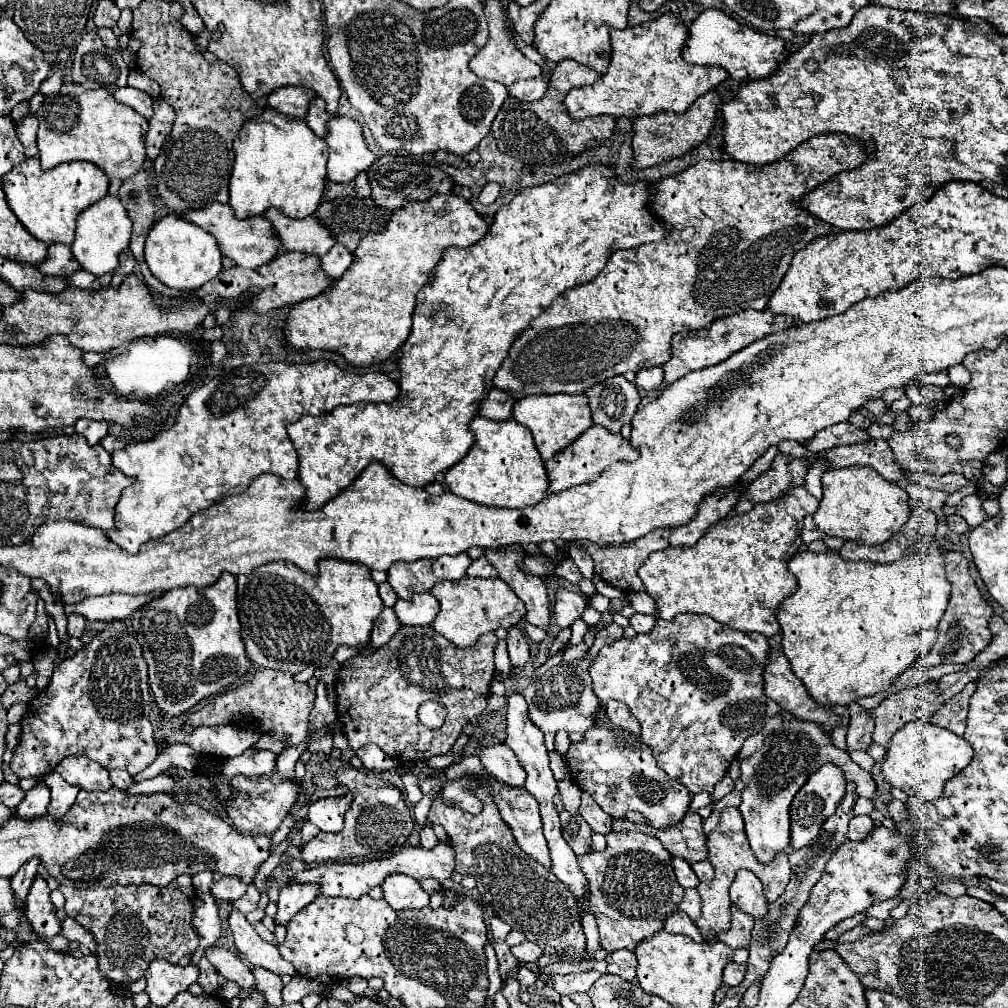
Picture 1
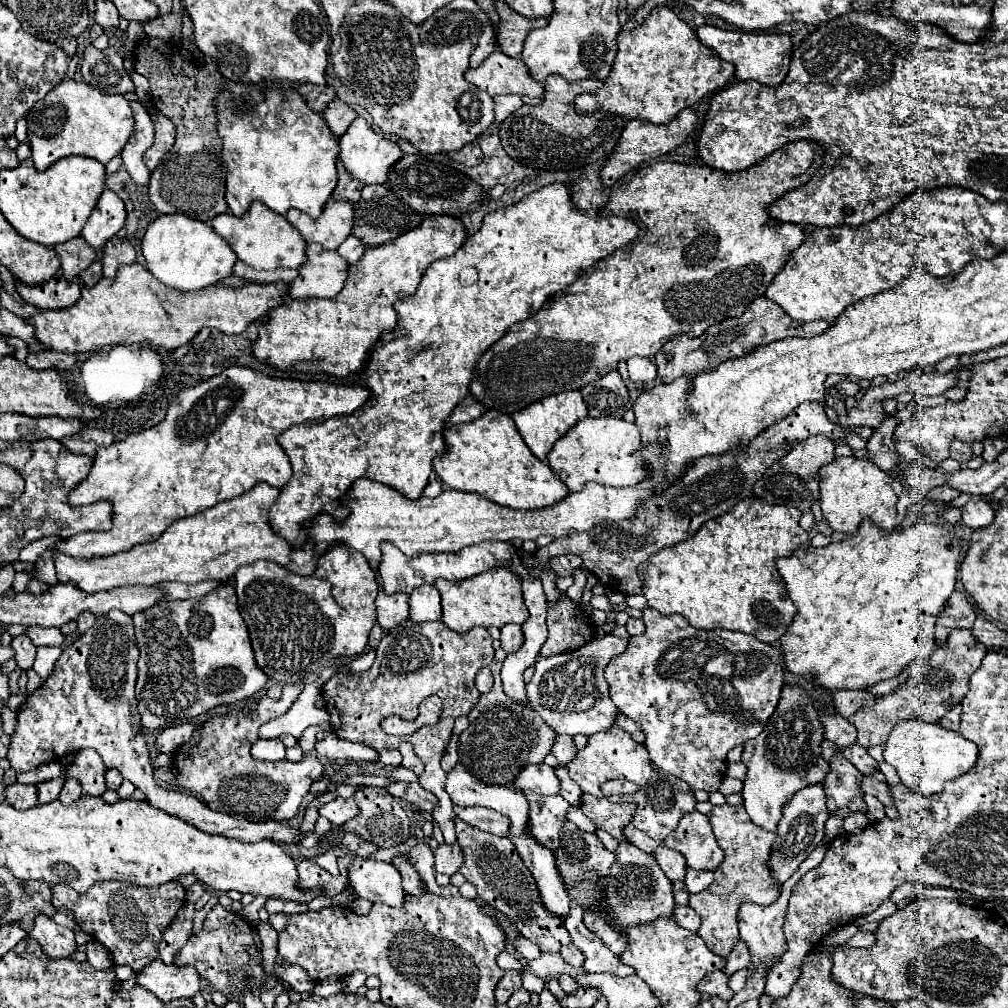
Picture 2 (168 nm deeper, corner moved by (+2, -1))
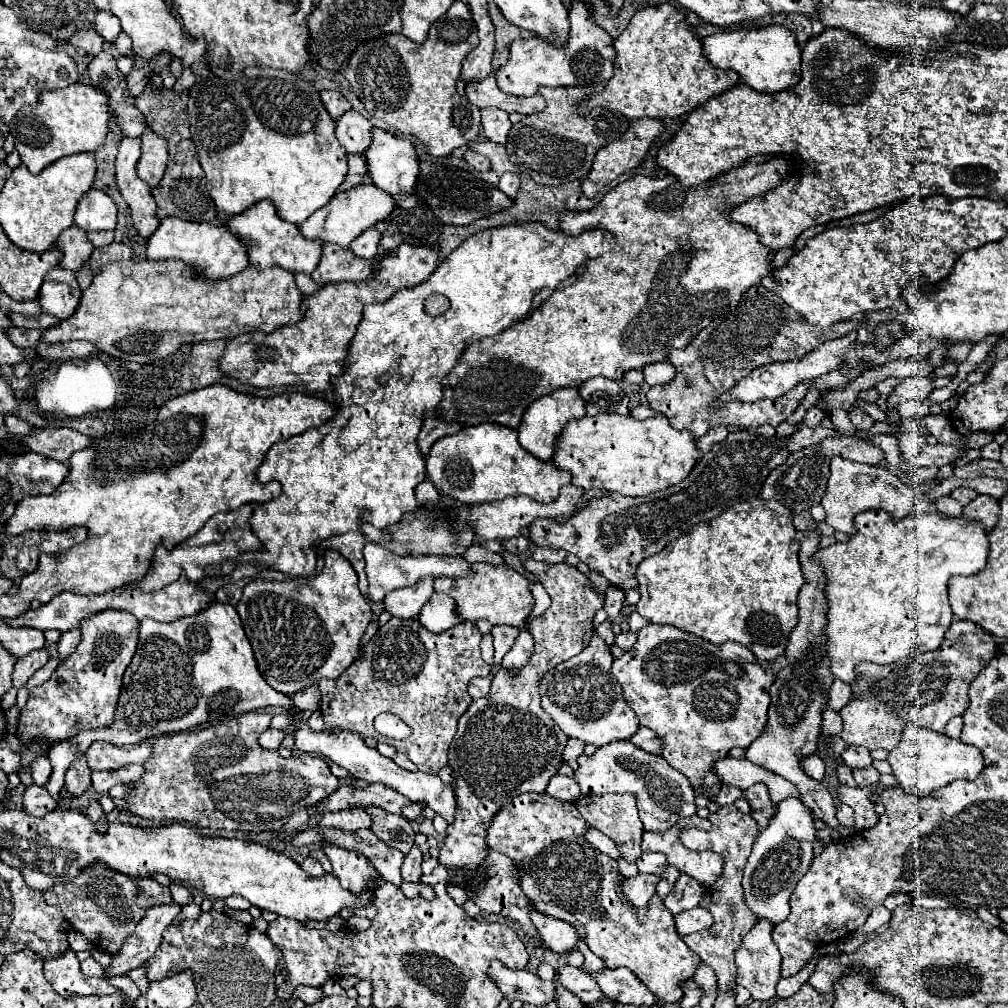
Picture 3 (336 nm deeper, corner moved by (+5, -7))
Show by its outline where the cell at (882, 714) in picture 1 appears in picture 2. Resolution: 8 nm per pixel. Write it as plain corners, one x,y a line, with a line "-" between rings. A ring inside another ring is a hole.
953,630
947,636
947,642
939,646
931,658
909,668
909,678
895,692
875,698
873,706
863,706
849,718
849,722
857,728
857,742
865,748
875,744
885,746
891,730
901,720
915,718
937,724
943,714
951,710
951,706
957,706
963,700
963,694
969,688
969,678
981,666
985,654
987,648
971,634
971,630

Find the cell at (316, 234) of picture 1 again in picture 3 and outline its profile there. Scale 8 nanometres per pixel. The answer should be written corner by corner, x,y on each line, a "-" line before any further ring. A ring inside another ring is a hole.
358,184
352,190
336,192
334,198
316,214
312,214
310,220
302,222
298,230
308,240
320,240
322,244
338,244
346,248
358,234
372,228
376,222
384,220
394,208
396,208
396,202
386,192
378,190
374,184

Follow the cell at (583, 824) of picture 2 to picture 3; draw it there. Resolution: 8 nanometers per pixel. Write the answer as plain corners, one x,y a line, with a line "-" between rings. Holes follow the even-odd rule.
588,828
588,830
584,832
584,838
586,838
594,848
598,848
602,854
612,856
614,860
620,858
620,852
618,852
616,844
614,844
606,834
602,834
600,830
596,830
596,828

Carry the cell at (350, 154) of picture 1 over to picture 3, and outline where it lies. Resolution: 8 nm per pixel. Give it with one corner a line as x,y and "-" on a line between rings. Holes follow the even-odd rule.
372,128
372,144
364,152
368,174
372,178
372,184
380,190
384,190
390,196
398,194
412,194
412,188
416,186
416,172
418,172
418,156
414,152
414,146
406,138
398,138
394,134
388,134
380,128

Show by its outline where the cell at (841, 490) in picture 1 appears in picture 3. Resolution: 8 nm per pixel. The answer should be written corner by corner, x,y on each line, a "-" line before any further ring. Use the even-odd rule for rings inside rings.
834,456
830,462
830,478
826,484
826,492
822,496
822,506
826,510
826,524
830,524
836,532
844,532
852,536
854,534
852,520
856,514
866,510
884,510
892,518
902,520
916,510
914,508
916,498
918,498
918,492
912,486
904,484
890,470

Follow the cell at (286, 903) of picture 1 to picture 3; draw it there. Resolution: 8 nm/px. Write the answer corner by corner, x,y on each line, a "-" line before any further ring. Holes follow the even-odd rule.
310,856
304,860
302,870
304,870
308,876
324,876
324,874
326,874
326,872
324,872
324,868
320,866
320,862
318,862
318,860
314,860
314,858
310,858

